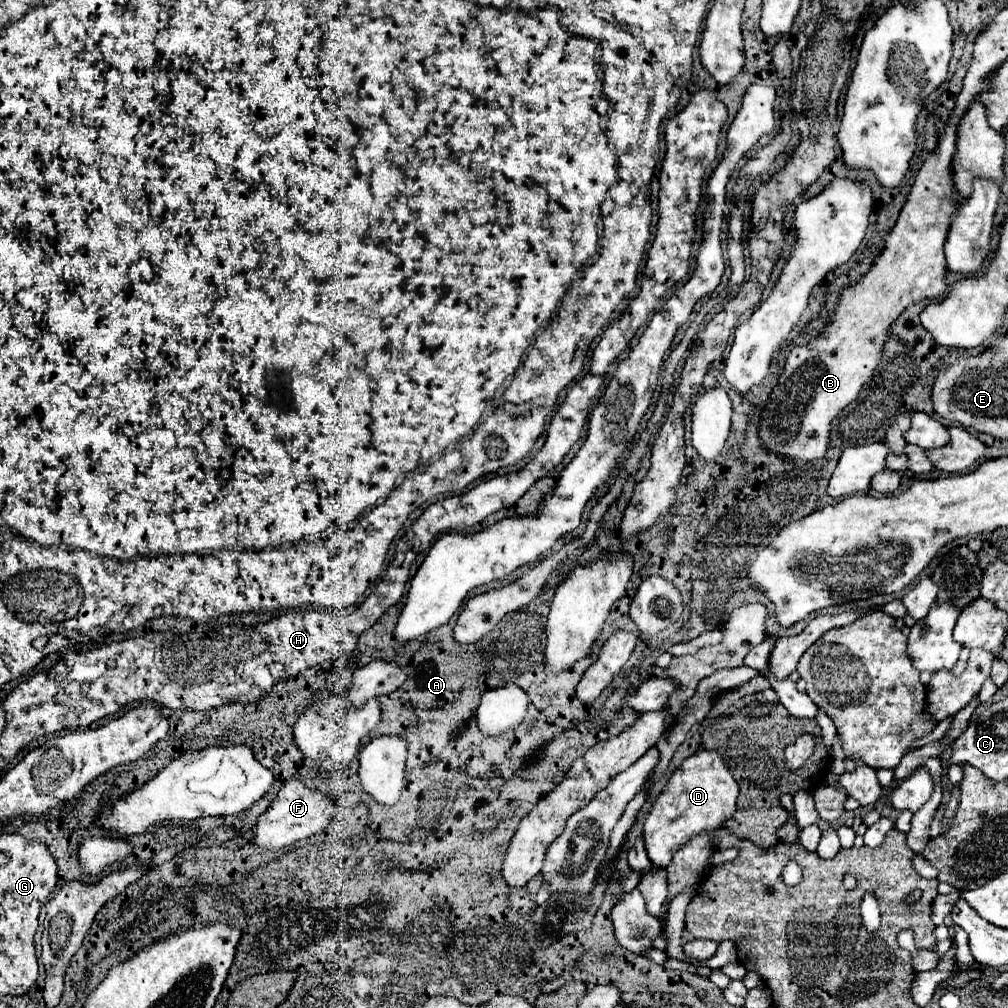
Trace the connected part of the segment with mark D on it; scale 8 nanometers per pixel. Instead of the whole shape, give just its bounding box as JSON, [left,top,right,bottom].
[643,750,739,866]

